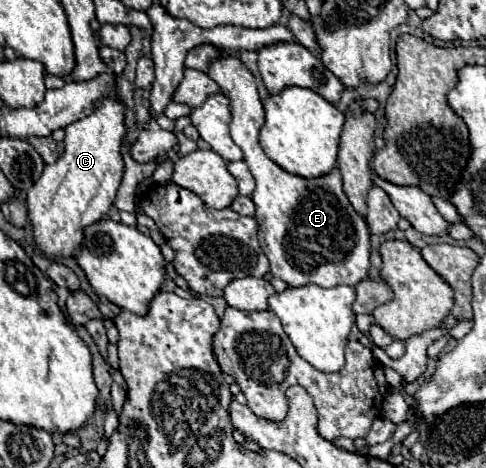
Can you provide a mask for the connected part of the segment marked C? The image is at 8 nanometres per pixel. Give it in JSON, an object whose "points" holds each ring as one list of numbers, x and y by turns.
{"points":[[114,90,114,96,108,96,104,104,84,120,66,126,66,150,62,158,46,166,38,182,26,194,34,240,44,254,74,254,84,236,84,230,98,222,110,210,116,198,124,170,120,144,126,130,124,104,118,102,116,94,118,92]]}

